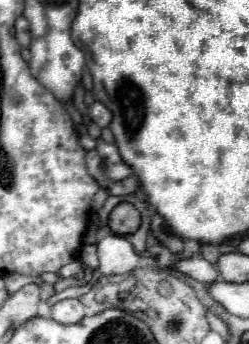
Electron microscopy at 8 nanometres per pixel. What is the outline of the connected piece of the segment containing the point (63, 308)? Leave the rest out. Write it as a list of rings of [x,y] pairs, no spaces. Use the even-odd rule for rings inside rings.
[[[75,298],[69,300],[61,300],[51,308],[51,318],[57,320],[59,324],[75,324],[85,316],[83,304]]]

